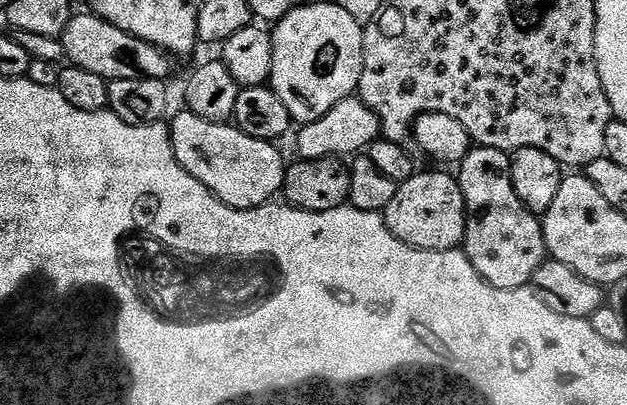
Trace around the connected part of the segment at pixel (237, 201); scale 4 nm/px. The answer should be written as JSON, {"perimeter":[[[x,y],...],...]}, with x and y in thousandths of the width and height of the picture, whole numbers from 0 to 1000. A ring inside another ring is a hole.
{"perimeter":[[[303,274],[290,277],[270,299],[273,351],[282,402],[314,452],[327,452],[352,501],[373,516],[413,516],[447,484],[455,395],[445,380],[443,356],[404,343],[373,306],[329,299]]]}

